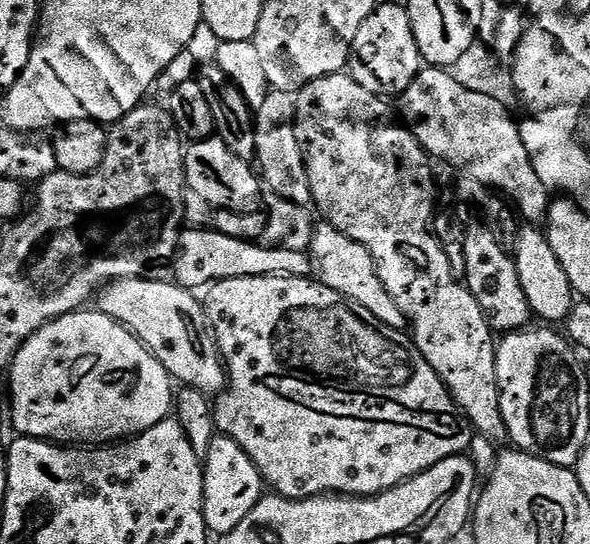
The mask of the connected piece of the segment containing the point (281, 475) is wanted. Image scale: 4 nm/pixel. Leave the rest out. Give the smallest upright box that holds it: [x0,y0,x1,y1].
[203,277,474,501]

